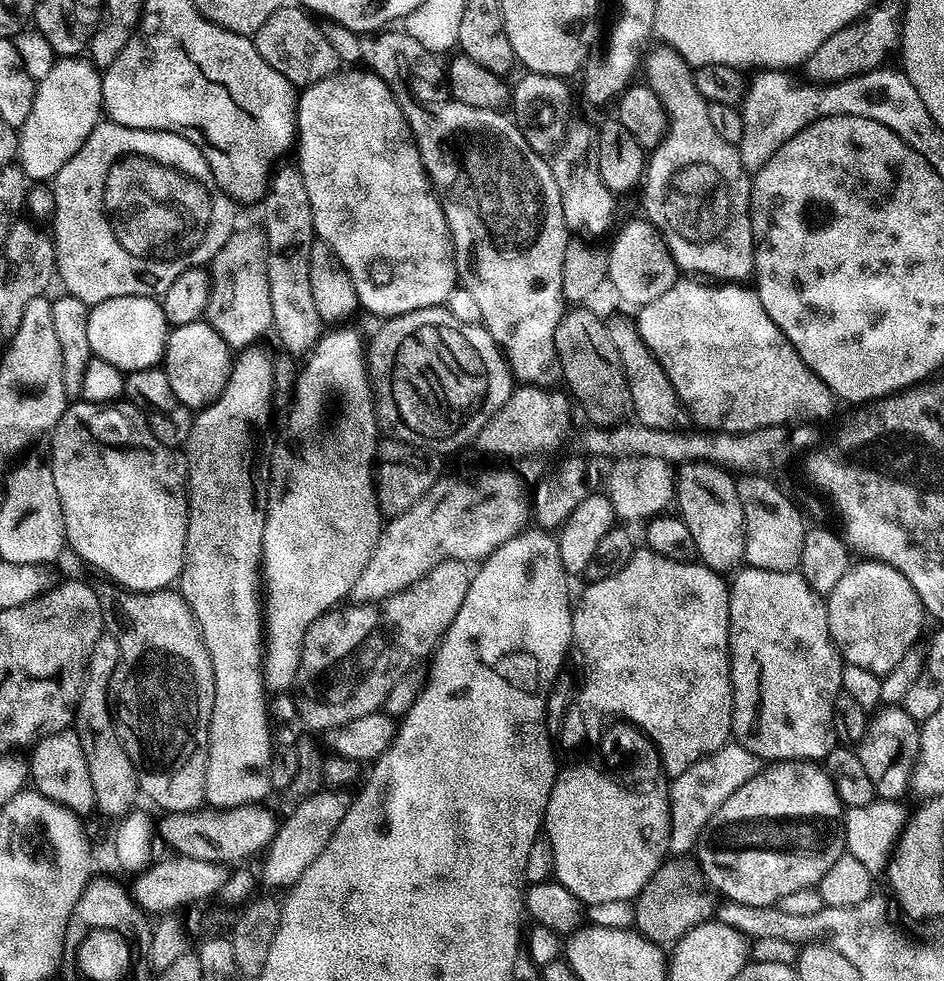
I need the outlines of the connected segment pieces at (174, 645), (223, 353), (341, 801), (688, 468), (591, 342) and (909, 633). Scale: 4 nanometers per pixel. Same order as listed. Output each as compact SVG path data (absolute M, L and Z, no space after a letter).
M104 582L104 585L99 585L98 595L100 598L100 605L104 611L104 622L106 625L107 635L114 638L114 642L118 646L118 654L120 655L119 662L116 663L116 669L112 675L112 680L108 683L108 698L110 701L110 707L112 710L112 722L116 725L116 733L118 738L122 742L122 746L126 750L126 754L130 758L130 762L134 766L136 771L136 782L141 793L144 792L157 804L158 807L164 808L165 813L169 812L195 812L197 808L201 807L205 803L204 799L204 783L206 782L206 762L208 761L208 731L210 730L210 718L212 717L212 711L214 710L214 666L210 662L210 654L206 650L206 642L202 638L200 633L200 627L198 622L194 618L194 614L190 610L190 606L185 602L183 598L180 597L179 591L173 590L171 587L160 588L156 592L130 592L126 588L120 587L120 585L113 582Z
M201 318L194 322L175 325L168 333L168 341L164 343L162 367L166 378L170 378L170 386L174 394L178 394L178 402L187 408L199 410L207 404L213 404L222 394L226 382L230 378L230 370L234 359L233 349Z
M321 790L315 792L306 802L302 802L298 807L291 809L287 813L288 817L279 821L276 833L271 844L263 853L264 859L264 880L272 888L287 890L302 878L302 874L322 854L322 850L330 842L334 830L346 818L346 810L352 804L352 796L344 793L344 790Z
M708 463L681 464L676 474L674 504L675 507L680 507L678 515L684 521L686 530L690 530L691 536L694 537L699 563L721 574L728 574L739 569L744 560L744 547L746 546L744 515L742 514L742 502L738 502L736 482L737 477L727 468Z
M588 306L565 311L554 334L554 346L563 387L575 403L576 400L580 403L581 410L592 419L589 421L593 425L611 428L625 423L632 416L630 386L626 386L622 362L618 362L618 352L614 350L614 342L610 342L608 326L603 319L600 321Z
M869 559L860 563L849 566L826 597L830 638L845 664L862 666L882 678L898 666L906 650L917 647L926 613L914 586L894 566Z

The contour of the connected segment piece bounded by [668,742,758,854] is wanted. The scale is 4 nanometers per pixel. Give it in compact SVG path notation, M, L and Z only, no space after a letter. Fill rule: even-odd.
M729 742L694 762L694 766L690 766L682 775L675 777L668 789L669 853L691 853L696 847L700 832L708 819L718 810L718 806L722 806L722 802L726 802L726 798L730 798L730 794L734 794L738 786L746 786L746 782L750 782L750 778L754 778L757 771L758 758L740 744Z

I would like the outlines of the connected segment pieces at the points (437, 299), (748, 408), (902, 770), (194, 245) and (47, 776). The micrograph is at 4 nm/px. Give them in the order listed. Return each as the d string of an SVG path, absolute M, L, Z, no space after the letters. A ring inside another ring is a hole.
M337 70L332 76L322 78L322 82L314 82L299 93L296 101L296 135L298 137L298 152L300 148L300 161L298 167L300 177L306 186L306 198L310 198L310 210L314 218L314 230L319 243L330 246L342 262L350 282L354 286L354 294L358 294L358 302L363 311L373 312L379 318L389 316L401 316L414 310L423 308L438 308L449 303L451 294L458 288L458 277L456 275L456 255L452 245L452 231L444 217L444 211L440 200L436 196L436 189L428 178L428 172L424 169L424 163L420 157L420 151L416 140L412 136L410 126L394 98L394 94L386 86L381 76L371 70L364 72L344 72Z
M678 278L666 294L643 305L640 316L635 317L642 342L646 342L652 356L666 370L666 378L670 378L683 411L692 415L693 425L720 432L748 432L776 425L808 426L811 420L826 419L834 405L830 386L802 362L798 350L766 314L755 291L744 287L748 286L740 282Z
M884 706L869 719L864 737L855 745L854 751L858 754L858 758L862 758L862 767L866 769L870 782L874 782L877 797L882 800L900 800L903 792L909 791L912 767L916 764L919 749L920 724L914 718L910 718L910 714L906 714L903 706Z
M104 118L93 128L93 132L82 142L81 148L58 172L51 181L52 204L56 207L56 276L64 283L63 291L69 296L78 298L83 304L94 305L106 302L110 298L123 296L163 297L165 290L187 268L198 268L211 265L212 259L226 246L226 238L238 227L236 221L237 205L222 191L218 182L214 182L214 174L210 174L210 166L200 153L200 148L191 144L184 136L176 132L151 132L145 128L131 128L115 124L113 120Z
M75 727L63 728L61 732L40 737L31 752L31 787L81 818L93 815L96 803L94 786L90 783L90 766L86 762L86 754L82 754L82 742L78 742Z

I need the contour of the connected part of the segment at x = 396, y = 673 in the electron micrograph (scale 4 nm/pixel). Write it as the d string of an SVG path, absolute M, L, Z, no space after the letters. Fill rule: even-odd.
M447 560L398 594L371 603L353 603L352 608L337 606L319 616L304 636L294 685L296 715L301 721L304 719L305 726L335 730L354 718L366 718L366 714L381 711L390 690L394 690L394 682L413 671L419 660L427 661L435 653L458 610L462 610L462 602L473 577L468 568L463 560Z

